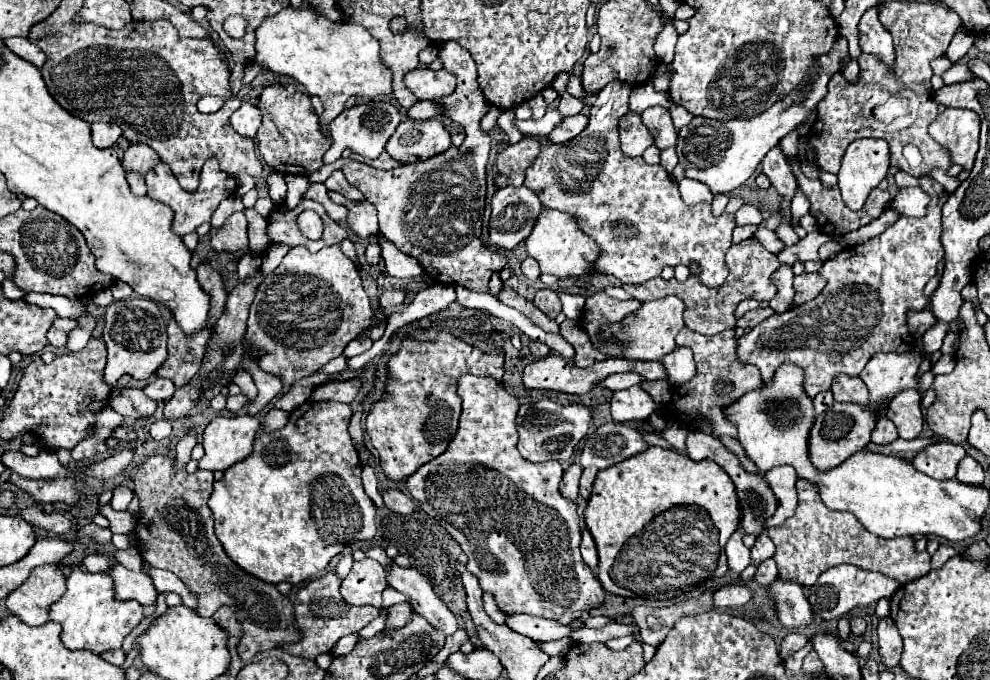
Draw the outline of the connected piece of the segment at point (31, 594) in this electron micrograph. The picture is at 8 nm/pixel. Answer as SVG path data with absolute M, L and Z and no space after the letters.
M58 565L36 567L28 581L14 589L6 605L26 625L44 625L50 621L50 605L66 593L66 577Z

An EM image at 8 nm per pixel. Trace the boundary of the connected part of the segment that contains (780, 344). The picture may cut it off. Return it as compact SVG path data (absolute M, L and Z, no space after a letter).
M904 171L896 173L898 187L920 185L930 195L928 215L922 219L900 217L882 235L844 249L820 267L820 275L828 279L822 293L782 315L772 315L752 331L738 339L738 359L760 369L764 383L772 379L776 367L792 361L806 371L806 393L816 397L828 391L832 379L840 373L860 375L874 353L906 353L914 345L914 337L906 325L906 311L926 309L928 299L924 287L936 275L938 261L944 257L940 243L942 207L948 193L930 177L912 177Z

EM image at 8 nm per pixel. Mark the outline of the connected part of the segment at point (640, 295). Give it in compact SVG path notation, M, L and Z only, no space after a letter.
M750 237L738 245L732 245L726 253L726 261L730 267L730 275L720 289L704 289L704 285L700 285L700 281L696 281L696 275L690 275L690 279L684 283L678 283L676 279L664 281L662 277L654 277L652 281L646 281L644 285L622 285L622 287L634 299L638 299L642 303L662 299L662 293L672 293L672 295L680 297L686 303L686 311L684 311L686 327L690 327L692 331L702 333L702 335L716 335L716 333L722 333L724 329L734 329L734 323L736 323L734 311L740 301L744 301L744 299L770 301L778 291L770 277L774 271L778 271L780 261L776 255L768 253L756 237Z

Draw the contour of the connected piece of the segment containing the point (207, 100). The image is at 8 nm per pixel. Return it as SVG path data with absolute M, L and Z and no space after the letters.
M202 97L200 101L198 101L198 109L202 111L202 113L210 113L210 111L216 111L216 109L220 109L220 105L224 105L220 99L214 99L214 97Z

